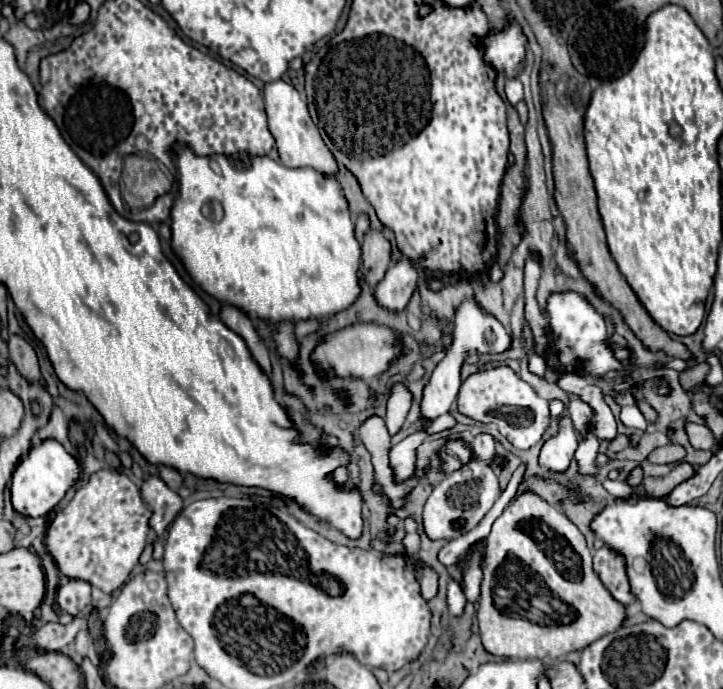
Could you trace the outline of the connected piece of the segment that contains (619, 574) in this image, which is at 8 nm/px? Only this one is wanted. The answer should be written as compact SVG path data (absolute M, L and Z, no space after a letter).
M606 546L598 548L594 552L594 572L598 574L598 578L604 582L604 586L612 592L612 596L618 602L628 606L634 600L634 596L630 592L624 560L616 552L612 552Z

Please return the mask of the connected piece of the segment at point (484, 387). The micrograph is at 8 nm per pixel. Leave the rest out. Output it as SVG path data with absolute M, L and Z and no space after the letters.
M498 366L480 370L476 374L470 374L466 380L462 380L458 398L456 398L456 410L470 420L482 422L482 424L496 424L500 434L516 448L530 448L534 446L544 430L550 424L550 412L548 412L548 400L540 398L528 382L524 382L510 366Z

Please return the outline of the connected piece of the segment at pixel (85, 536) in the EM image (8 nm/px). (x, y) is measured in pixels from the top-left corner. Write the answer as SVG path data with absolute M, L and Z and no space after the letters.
M98 470L80 486L74 498L52 518L46 532L46 548L58 570L72 580L84 580L106 594L118 590L146 546L150 532L150 508L140 498L140 488L116 470Z

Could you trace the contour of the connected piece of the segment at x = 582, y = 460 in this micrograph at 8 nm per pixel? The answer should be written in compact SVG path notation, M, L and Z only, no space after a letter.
M588 434L578 450L576 450L576 462L580 466L580 472L582 474L596 474L596 454L598 454L598 446L600 446L600 440L594 436L594 434Z

